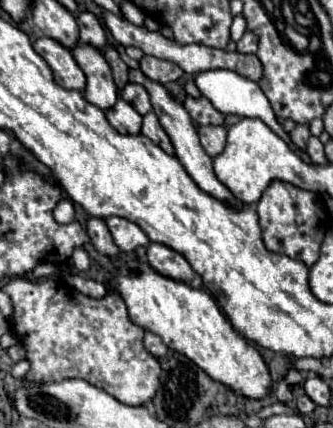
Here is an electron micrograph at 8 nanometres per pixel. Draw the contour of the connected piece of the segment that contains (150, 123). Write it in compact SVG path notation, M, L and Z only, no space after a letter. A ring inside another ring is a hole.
M150 112L150 114L146 114L144 116L144 122L142 122L142 134L144 136L148 136L156 146L160 146L166 154L174 154L174 148L172 148L172 142L170 142L170 138L168 138L168 134L164 132L164 128L160 126L160 122L158 122L158 118L156 118L156 114L154 112Z

